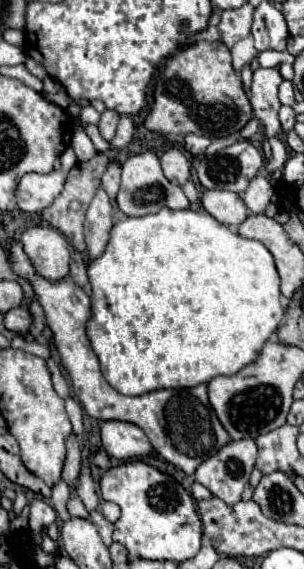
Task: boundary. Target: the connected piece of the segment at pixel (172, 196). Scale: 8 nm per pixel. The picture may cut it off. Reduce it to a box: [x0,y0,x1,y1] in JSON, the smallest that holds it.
[116,150,190,216]

